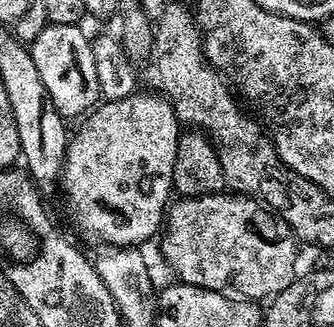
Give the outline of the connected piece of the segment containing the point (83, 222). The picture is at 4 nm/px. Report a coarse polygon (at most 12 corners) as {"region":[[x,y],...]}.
{"region":[[162,94],[100,103],[61,195],[87,240],[164,227],[181,125]]}

